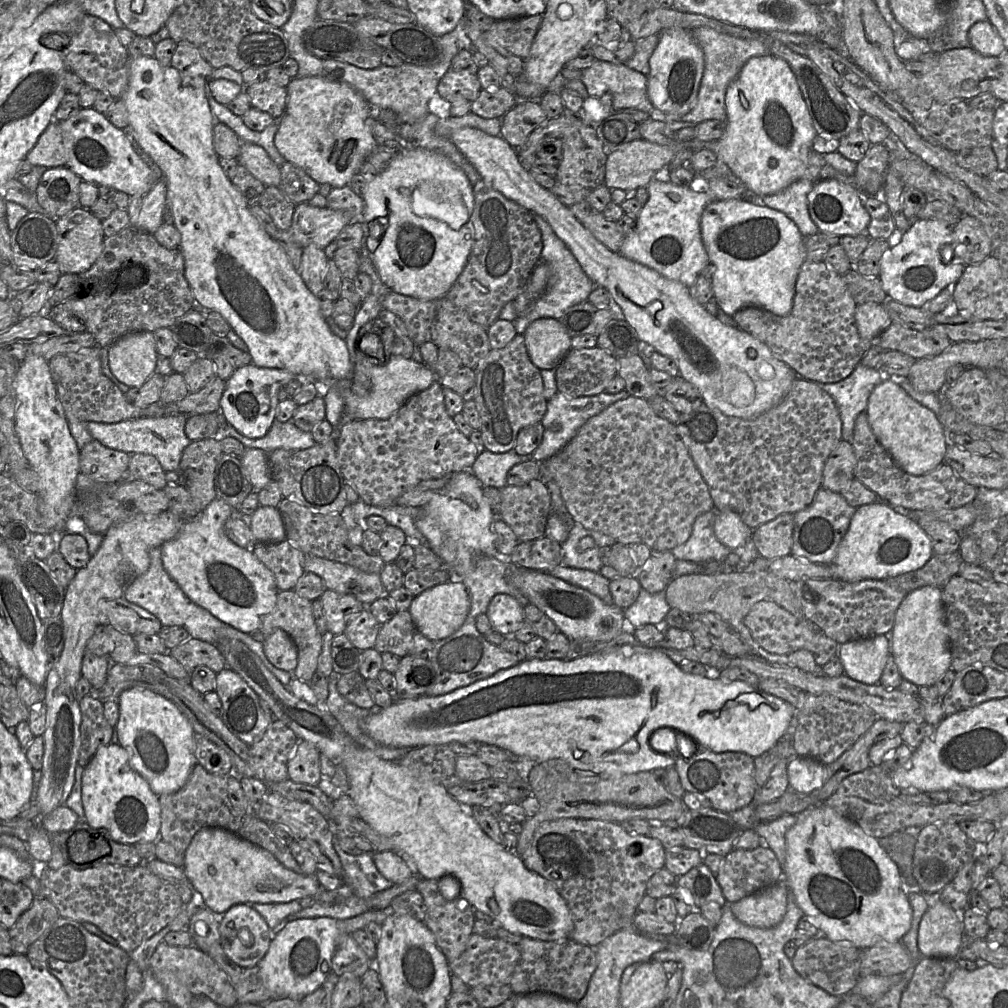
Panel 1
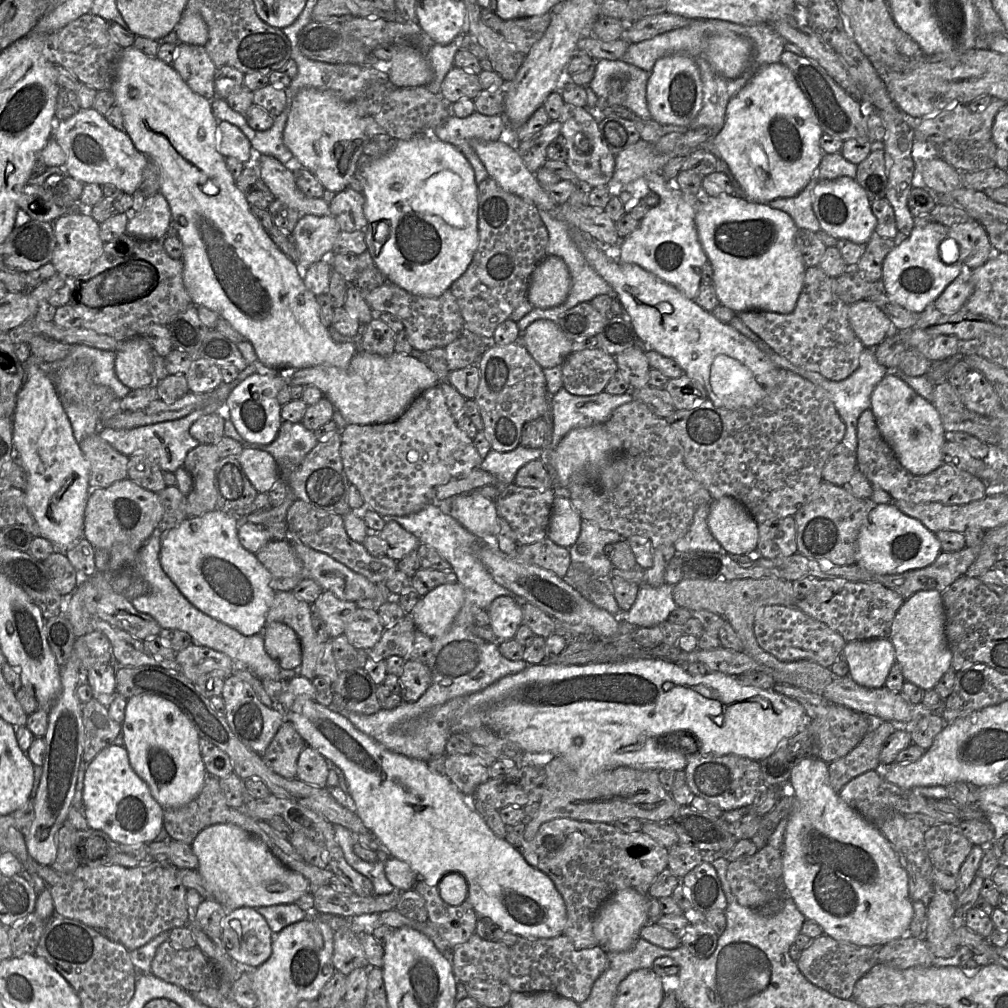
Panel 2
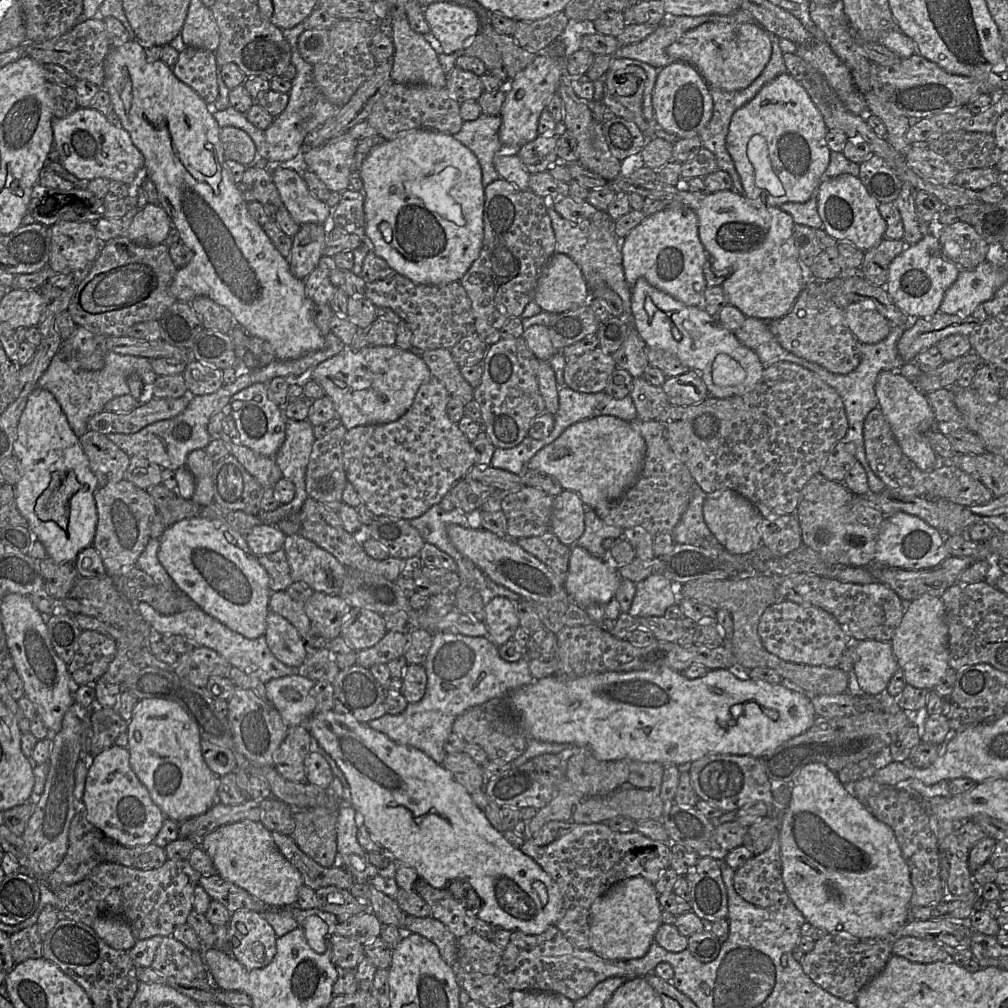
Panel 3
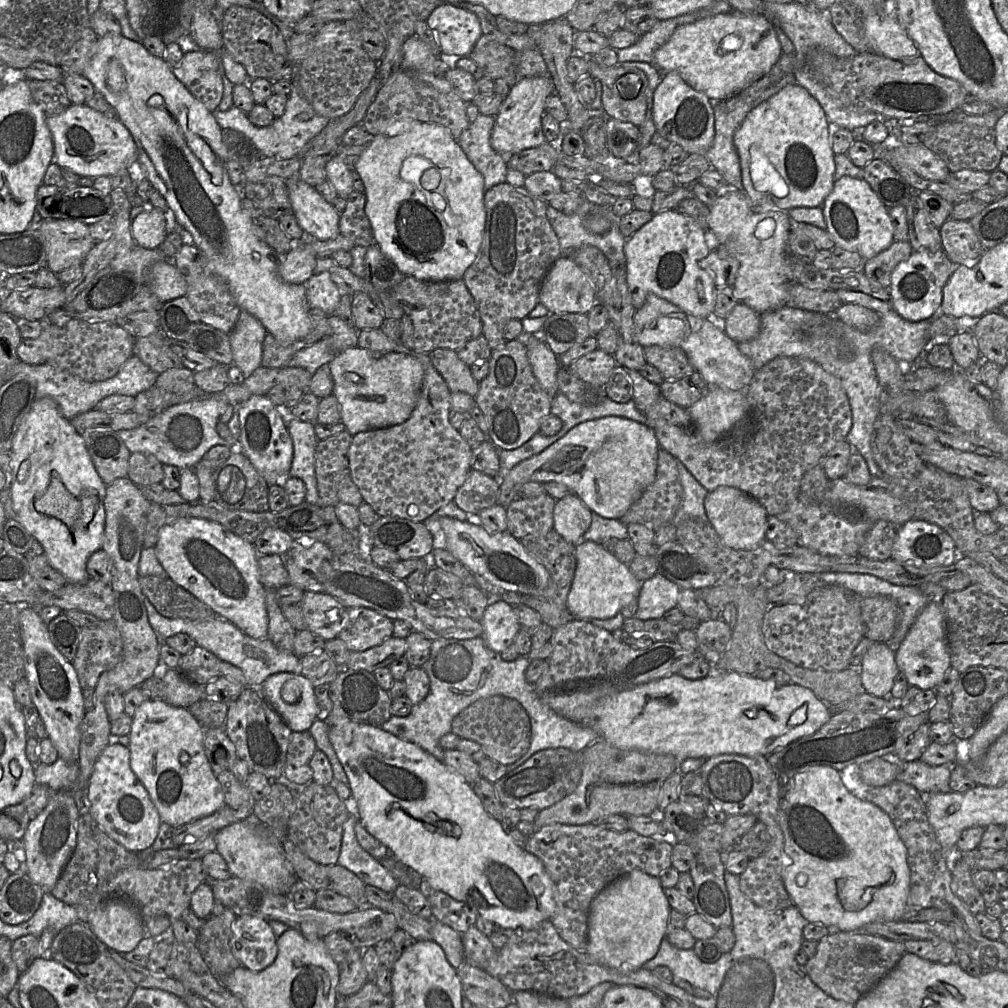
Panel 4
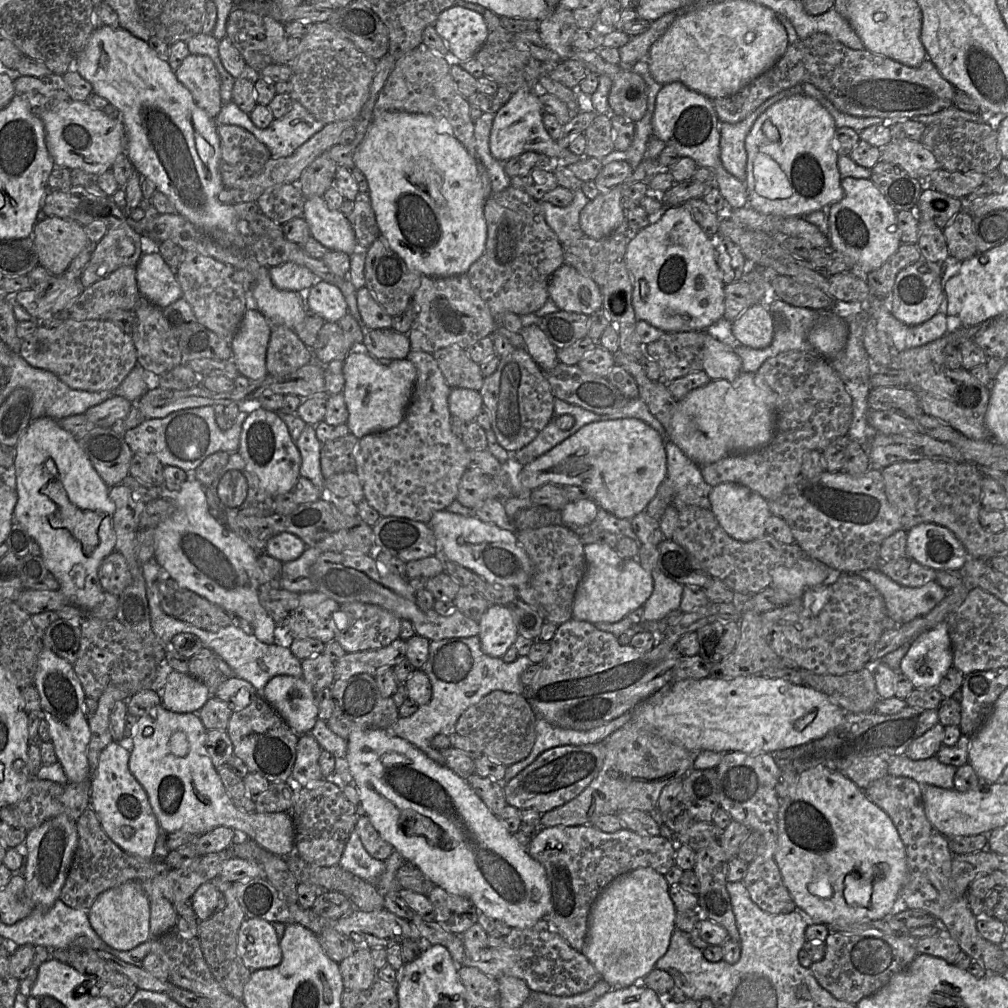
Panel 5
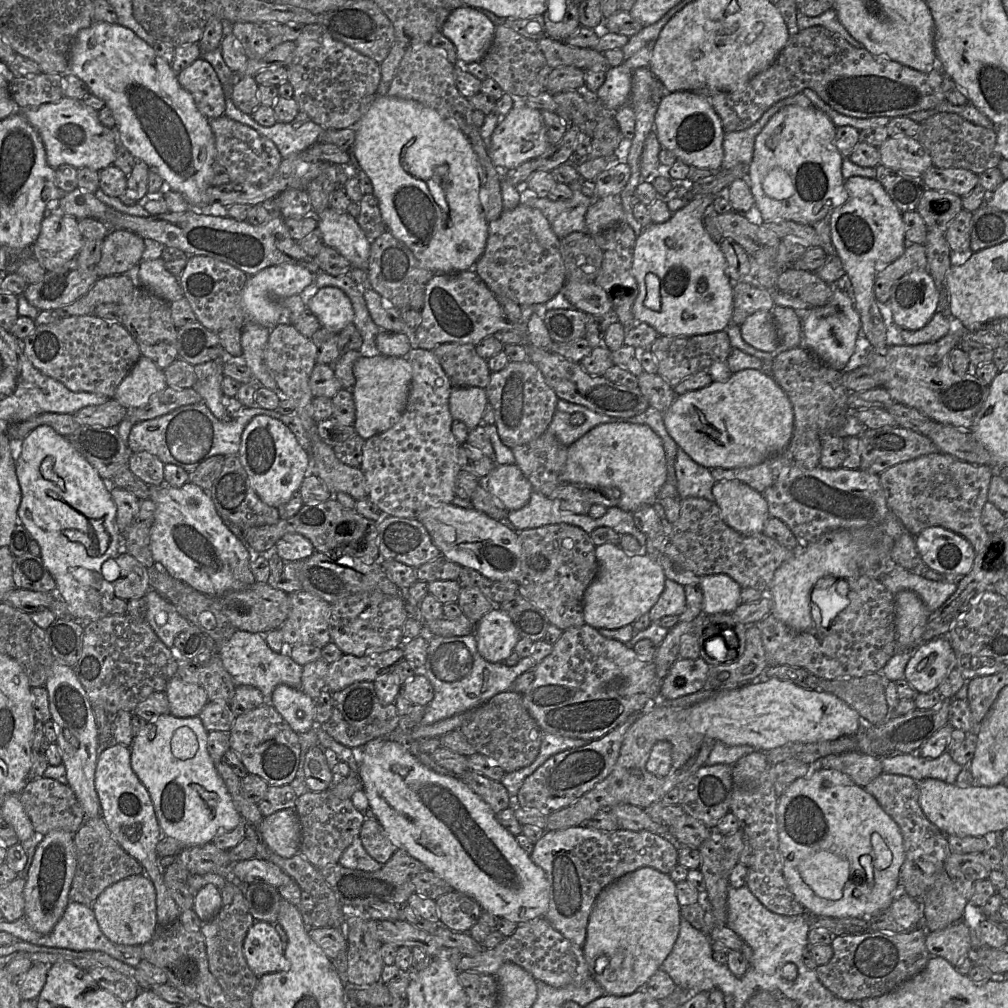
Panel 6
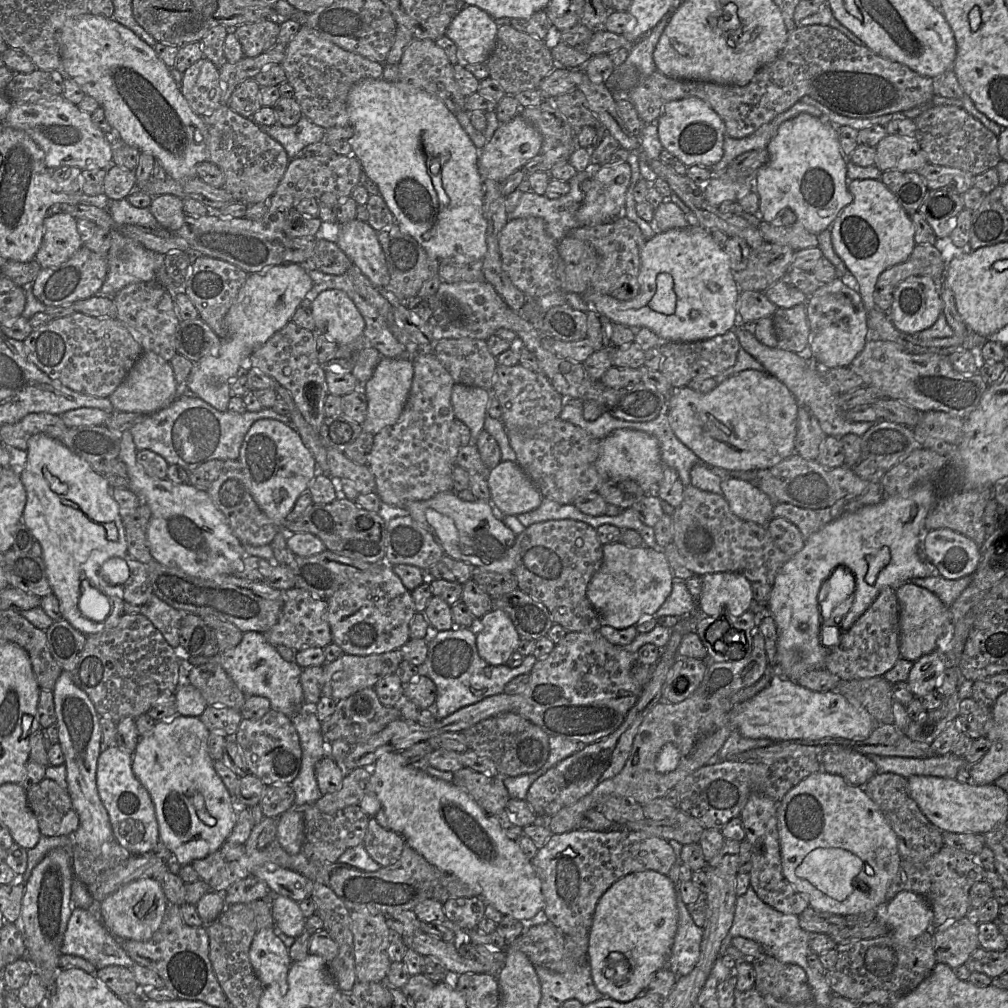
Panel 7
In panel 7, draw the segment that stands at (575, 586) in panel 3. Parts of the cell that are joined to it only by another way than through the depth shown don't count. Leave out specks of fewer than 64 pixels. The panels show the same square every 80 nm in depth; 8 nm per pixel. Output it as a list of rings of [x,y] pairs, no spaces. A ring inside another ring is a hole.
[[[622,542],[605,544],[602,549],[601,566],[586,592],[602,626],[625,629],[653,617],[672,590],[673,574],[663,551],[647,546],[631,548]]]

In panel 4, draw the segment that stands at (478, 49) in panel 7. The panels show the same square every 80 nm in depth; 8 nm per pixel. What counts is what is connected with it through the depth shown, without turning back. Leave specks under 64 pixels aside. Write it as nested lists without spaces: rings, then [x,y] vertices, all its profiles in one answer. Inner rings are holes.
[[[449,3],[435,8],[426,22],[439,40],[440,51],[451,57],[468,57],[482,36],[478,16]]]

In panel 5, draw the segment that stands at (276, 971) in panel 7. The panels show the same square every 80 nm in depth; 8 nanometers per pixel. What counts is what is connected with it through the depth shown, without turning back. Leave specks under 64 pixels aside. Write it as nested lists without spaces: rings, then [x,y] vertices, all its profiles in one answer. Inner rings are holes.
[[[246,918],[238,931],[237,953],[251,971],[272,968],[282,961],[282,952],[272,924],[259,918]]]

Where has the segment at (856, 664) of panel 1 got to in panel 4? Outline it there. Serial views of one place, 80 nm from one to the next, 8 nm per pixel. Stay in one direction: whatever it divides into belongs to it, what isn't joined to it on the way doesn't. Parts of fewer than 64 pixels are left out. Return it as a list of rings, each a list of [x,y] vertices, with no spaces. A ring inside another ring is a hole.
[[[873,642],[862,657],[860,675],[866,693],[889,698],[899,669],[895,652],[884,642]]]

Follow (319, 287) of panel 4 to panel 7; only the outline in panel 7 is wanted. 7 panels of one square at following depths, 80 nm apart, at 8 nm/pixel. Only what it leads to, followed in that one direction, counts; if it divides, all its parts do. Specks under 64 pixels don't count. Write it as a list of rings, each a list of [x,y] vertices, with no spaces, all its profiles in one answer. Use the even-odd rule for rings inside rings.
[[[342,290],[322,291],[311,303],[316,331],[337,344],[348,344],[363,335],[365,321]]]

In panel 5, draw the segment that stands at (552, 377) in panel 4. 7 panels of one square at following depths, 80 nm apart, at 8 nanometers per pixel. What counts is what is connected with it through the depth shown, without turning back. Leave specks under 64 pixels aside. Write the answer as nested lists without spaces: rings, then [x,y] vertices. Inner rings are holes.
[[[539,325],[523,327],[520,331],[525,340],[525,349],[540,369],[547,373],[558,364],[557,349]]]

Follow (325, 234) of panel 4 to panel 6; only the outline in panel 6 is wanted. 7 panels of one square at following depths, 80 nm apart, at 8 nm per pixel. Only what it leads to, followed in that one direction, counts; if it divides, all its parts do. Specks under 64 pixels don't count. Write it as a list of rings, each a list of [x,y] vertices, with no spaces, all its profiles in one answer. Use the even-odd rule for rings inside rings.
[[[328,207],[318,215],[317,232],[323,244],[334,248],[353,267],[367,270],[371,242],[356,219],[349,213],[340,213]]]

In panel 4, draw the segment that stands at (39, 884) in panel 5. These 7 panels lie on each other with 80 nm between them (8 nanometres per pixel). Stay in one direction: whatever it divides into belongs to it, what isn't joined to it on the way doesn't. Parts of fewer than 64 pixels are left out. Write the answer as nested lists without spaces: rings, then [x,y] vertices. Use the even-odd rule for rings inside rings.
[[[59,790],[45,809],[30,821],[23,837],[27,874],[43,892],[51,893],[69,861],[77,842],[79,809],[68,790]]]

